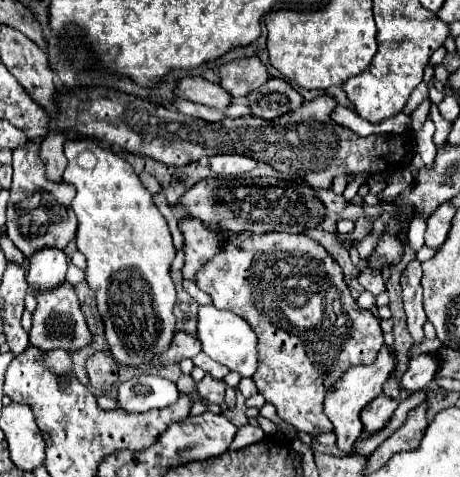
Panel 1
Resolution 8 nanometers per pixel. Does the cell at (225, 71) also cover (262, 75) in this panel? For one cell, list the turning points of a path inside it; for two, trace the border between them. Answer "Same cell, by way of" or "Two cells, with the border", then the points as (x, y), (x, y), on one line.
Same cell, by way of (242, 76)

